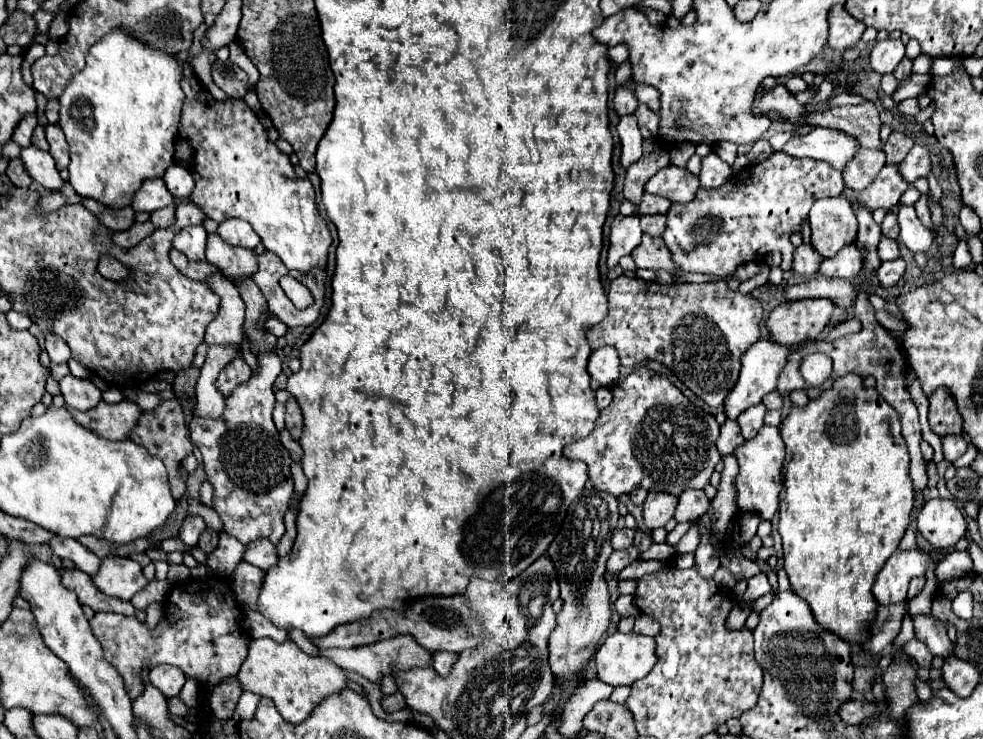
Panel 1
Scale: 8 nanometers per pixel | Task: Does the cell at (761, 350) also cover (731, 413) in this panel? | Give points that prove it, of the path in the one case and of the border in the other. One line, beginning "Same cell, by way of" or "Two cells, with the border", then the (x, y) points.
Same cell, by way of (747, 382)

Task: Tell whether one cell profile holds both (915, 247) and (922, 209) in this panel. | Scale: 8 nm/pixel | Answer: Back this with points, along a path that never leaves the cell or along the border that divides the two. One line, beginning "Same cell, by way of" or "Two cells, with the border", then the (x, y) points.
Two cells, with the border (914, 206), (916, 213), (918, 214), (920, 221), (925, 225), (925, 228), (933, 229)

